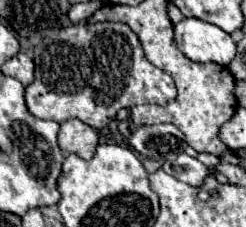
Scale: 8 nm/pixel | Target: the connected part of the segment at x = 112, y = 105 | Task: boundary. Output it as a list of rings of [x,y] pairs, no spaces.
[[[76,23],[58,31],[56,37],[46,37],[34,47],[34,81],[26,87],[26,107],[38,119],[52,119],[56,123],[68,119],[80,119],[82,123],[102,129],[106,127],[120,109],[130,109],[142,103],[166,105],[176,99],[174,79],[162,69],[154,67],[142,51],[138,35],[126,23]]]

